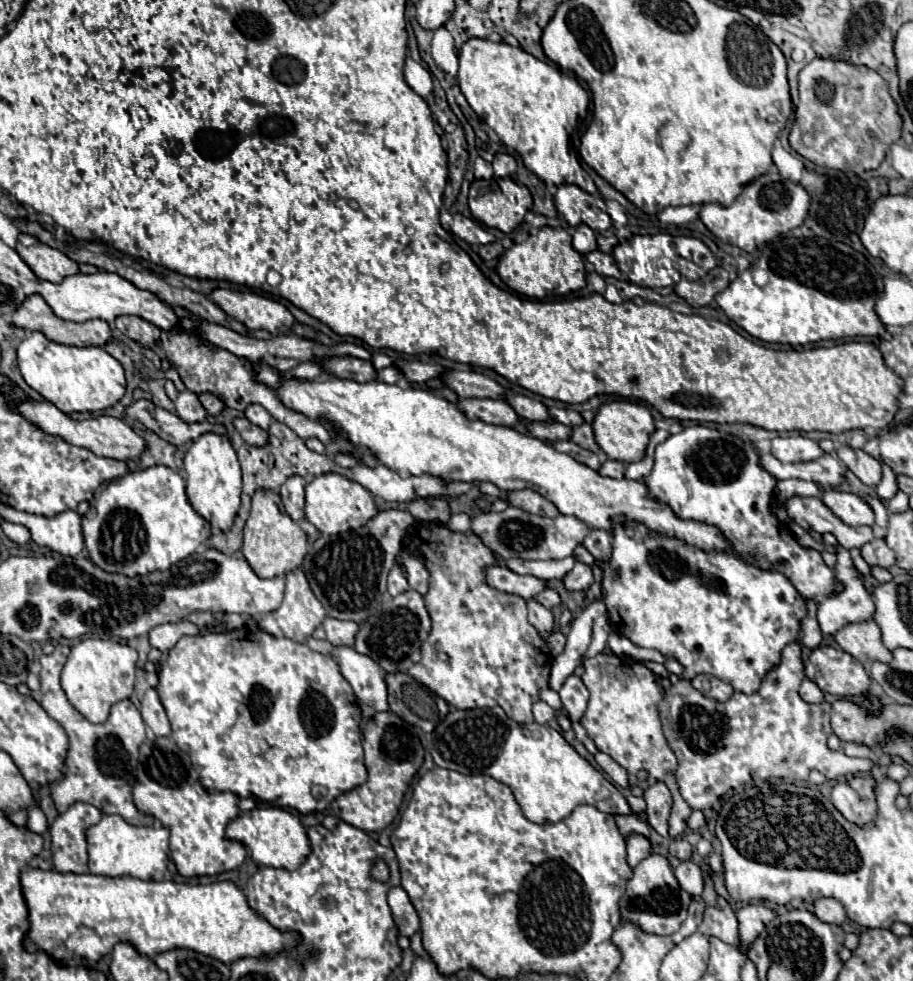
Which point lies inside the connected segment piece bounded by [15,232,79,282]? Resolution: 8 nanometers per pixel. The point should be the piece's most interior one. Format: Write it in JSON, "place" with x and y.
{"place":[50,264]}

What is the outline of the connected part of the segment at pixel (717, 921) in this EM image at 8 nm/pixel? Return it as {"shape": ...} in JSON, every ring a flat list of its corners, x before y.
{"shape":[[707,906,703,914,703,924,699,926,699,932,703,936,715,936,727,944,739,946,739,934,737,934,737,918,735,912,725,906]]}

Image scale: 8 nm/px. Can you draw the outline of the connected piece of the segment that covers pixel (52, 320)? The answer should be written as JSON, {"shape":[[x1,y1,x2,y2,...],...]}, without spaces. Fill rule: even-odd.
{"shape":[[31,296,13,314,13,324,19,328,39,330,49,340,71,346,105,346,113,340,111,326,105,320,67,322,53,314,49,304,41,296]]}

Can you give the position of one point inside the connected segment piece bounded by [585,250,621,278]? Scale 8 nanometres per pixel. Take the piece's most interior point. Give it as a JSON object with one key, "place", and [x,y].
{"place":[604,264]}

